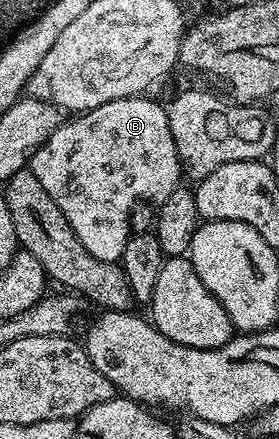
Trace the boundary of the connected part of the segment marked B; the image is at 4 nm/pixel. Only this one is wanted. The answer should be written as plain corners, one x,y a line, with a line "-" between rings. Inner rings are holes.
137,96
110,100
110,104
102,104
98,108
77,113
69,118
72,118
69,122
68,119
61,121
60,127
34,152
30,169
34,172
34,176
38,176
38,184
42,184
42,188
46,188
46,192
50,192
50,200
54,200
54,204
58,204
58,208
62,208
70,228
74,228
74,236
78,236
78,240
82,240
82,248
86,248
86,252
90,252
90,256
98,256
98,260
120,262
124,257
124,249
128,239
134,230
132,227
132,209
139,202
158,204
162,200
166,200
166,196
170,196
170,192
174,192
182,182
180,157
174,148
174,136
170,136
167,109
163,105
159,106
158,103
151,102
148,96

